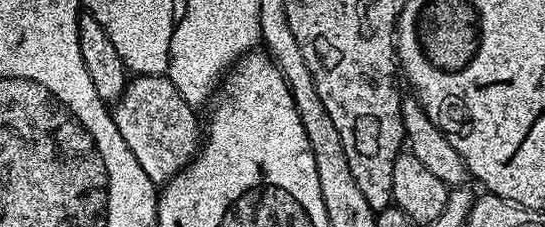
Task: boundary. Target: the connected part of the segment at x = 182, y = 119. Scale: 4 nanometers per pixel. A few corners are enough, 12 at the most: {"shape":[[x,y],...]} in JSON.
{"shape":[[162,75],[113,104],[124,145],[156,185],[200,150],[200,119]]}

